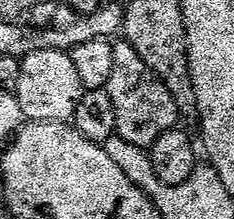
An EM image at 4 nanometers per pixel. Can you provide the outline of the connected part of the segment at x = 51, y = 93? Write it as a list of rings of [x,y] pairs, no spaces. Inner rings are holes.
[[[56,50],[36,52],[21,63],[16,95],[27,121],[36,124],[64,124],[73,121],[80,106],[84,89],[73,55]]]

